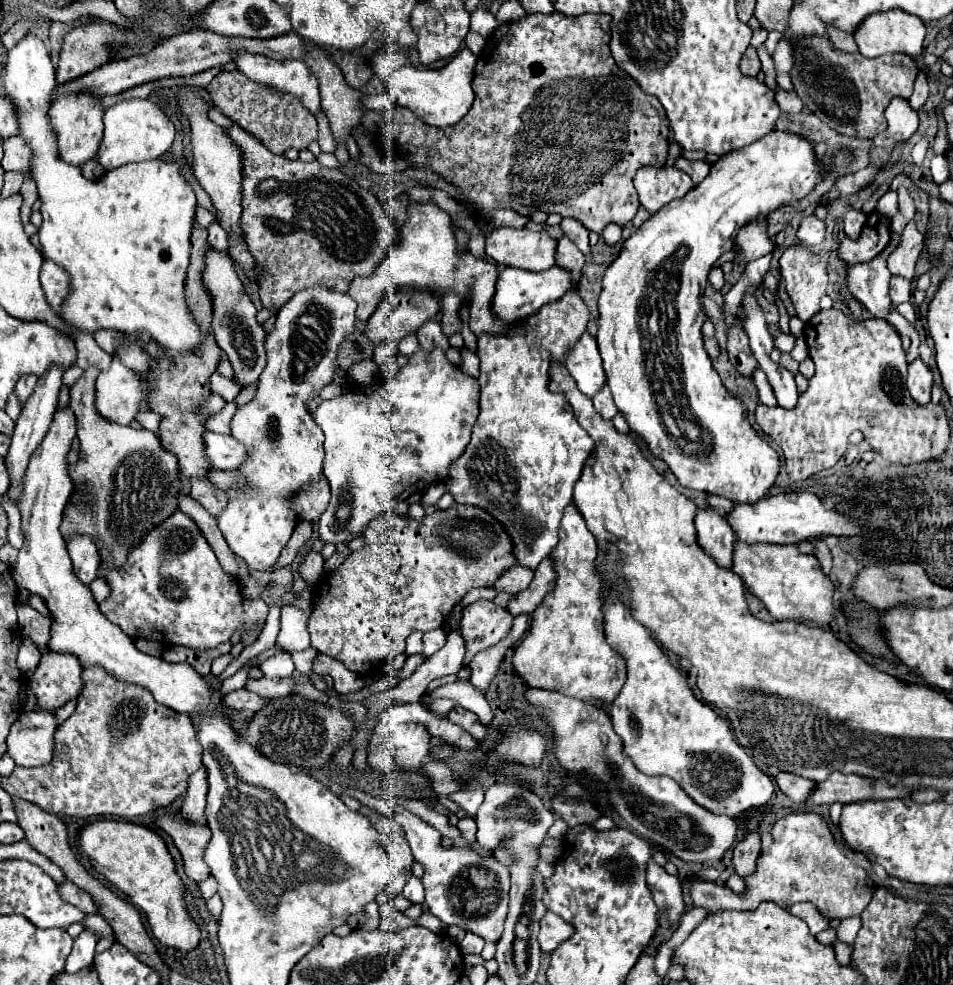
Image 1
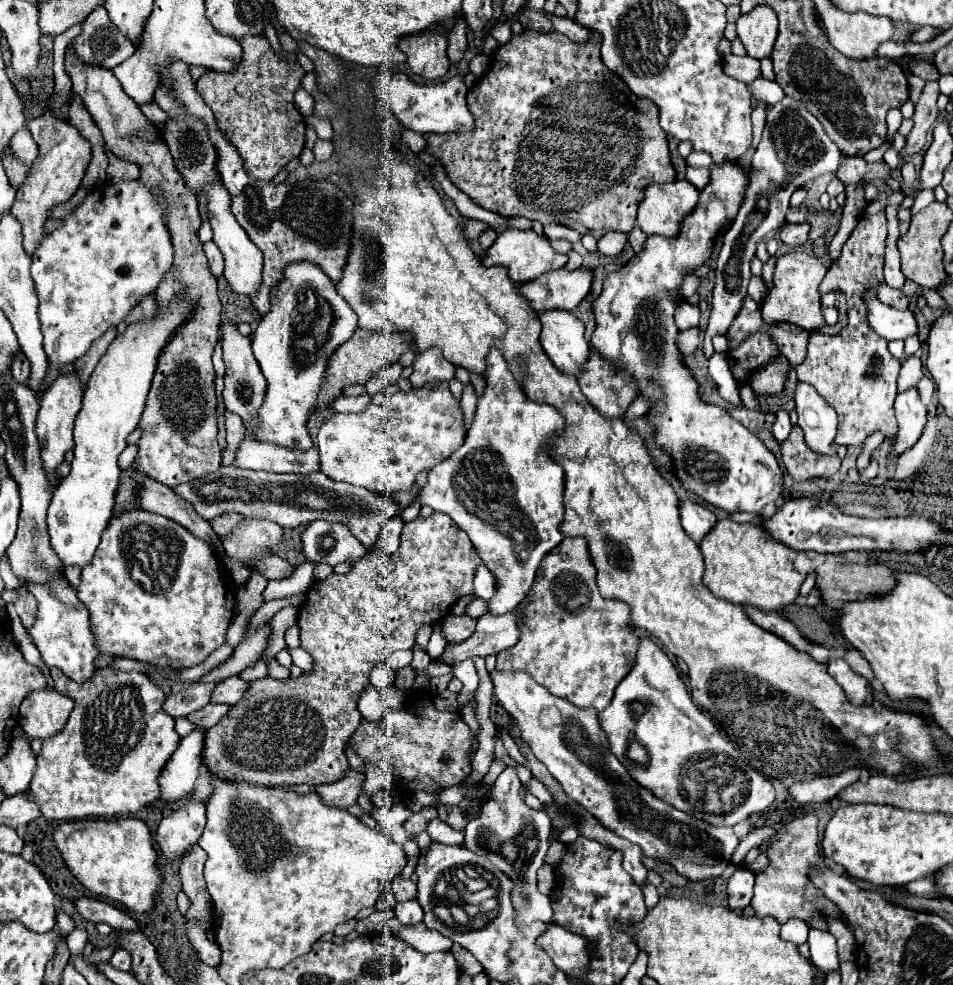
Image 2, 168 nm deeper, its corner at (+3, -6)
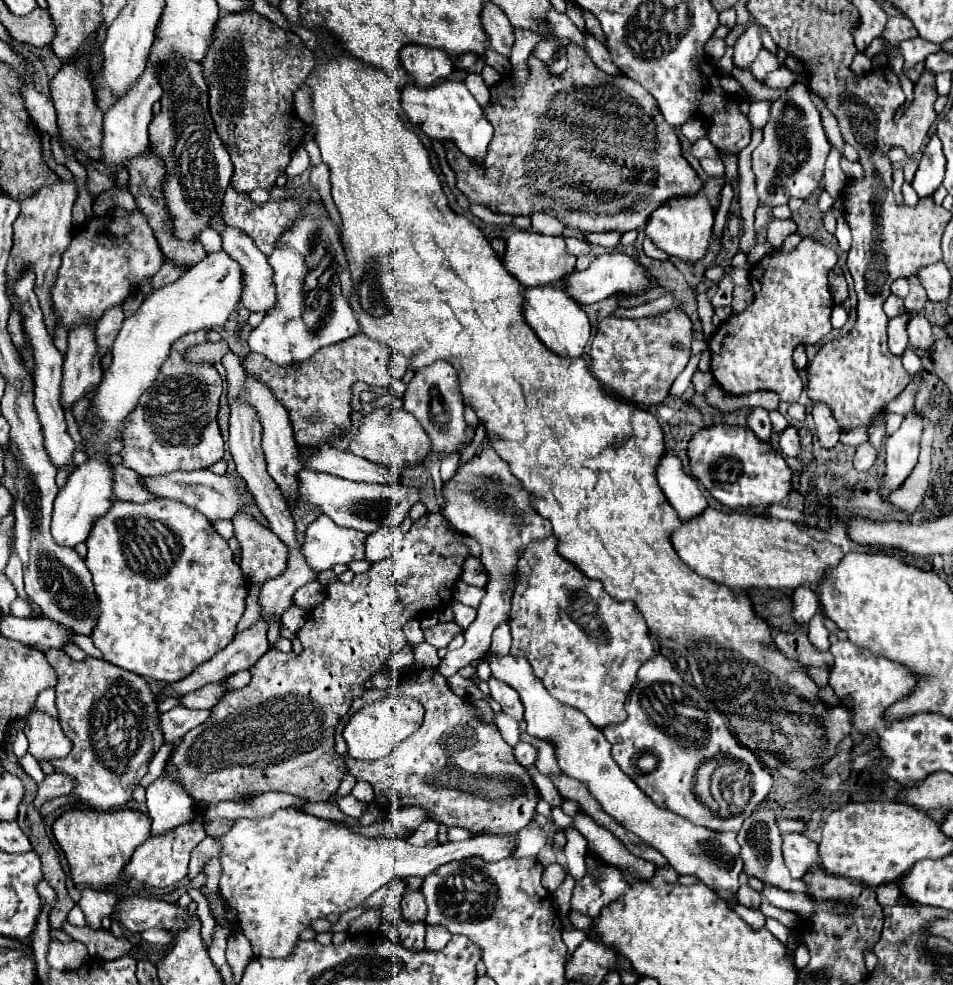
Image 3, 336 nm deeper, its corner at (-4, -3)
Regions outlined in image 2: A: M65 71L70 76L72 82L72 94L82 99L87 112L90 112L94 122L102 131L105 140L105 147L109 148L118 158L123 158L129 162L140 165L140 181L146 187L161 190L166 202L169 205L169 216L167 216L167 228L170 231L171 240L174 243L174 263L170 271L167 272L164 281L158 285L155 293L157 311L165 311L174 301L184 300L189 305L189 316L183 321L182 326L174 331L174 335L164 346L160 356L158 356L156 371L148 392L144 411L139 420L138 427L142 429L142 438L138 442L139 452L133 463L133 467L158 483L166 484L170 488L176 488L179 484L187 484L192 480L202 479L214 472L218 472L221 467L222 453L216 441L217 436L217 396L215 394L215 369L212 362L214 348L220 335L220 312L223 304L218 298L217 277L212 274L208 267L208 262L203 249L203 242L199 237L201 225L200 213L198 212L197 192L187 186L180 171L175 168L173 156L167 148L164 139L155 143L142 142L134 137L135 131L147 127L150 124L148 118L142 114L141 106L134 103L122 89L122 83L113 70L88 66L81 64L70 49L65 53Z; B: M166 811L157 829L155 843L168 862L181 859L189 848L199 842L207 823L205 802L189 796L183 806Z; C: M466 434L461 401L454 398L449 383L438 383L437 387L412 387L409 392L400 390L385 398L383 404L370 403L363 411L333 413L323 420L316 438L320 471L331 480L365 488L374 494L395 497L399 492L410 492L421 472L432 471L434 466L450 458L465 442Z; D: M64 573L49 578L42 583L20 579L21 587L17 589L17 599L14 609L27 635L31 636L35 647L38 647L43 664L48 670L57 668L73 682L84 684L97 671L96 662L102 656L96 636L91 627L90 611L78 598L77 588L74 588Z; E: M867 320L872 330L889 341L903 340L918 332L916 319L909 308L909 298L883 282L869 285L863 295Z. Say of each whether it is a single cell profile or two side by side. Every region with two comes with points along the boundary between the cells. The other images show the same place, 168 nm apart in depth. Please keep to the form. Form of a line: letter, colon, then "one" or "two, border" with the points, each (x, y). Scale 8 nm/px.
A: one
B: one
C: one
D: two, border (21, 587), (36, 603), (36, 618), (28, 629)
E: two, border (881, 282), (877, 290), (877, 297), (892, 307), (907, 310)

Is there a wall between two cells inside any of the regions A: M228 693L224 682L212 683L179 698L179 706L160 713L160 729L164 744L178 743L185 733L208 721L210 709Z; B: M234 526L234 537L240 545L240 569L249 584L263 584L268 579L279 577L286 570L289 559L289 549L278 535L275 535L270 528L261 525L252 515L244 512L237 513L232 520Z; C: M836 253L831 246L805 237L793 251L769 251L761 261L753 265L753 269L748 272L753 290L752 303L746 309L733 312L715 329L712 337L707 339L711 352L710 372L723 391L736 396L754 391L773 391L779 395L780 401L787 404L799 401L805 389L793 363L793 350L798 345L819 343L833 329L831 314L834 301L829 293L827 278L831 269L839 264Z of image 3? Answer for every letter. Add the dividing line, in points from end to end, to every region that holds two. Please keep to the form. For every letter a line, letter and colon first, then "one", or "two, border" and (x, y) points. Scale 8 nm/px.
A: two, border (179, 706), (194, 708), (209, 710)
B: one
C: one

